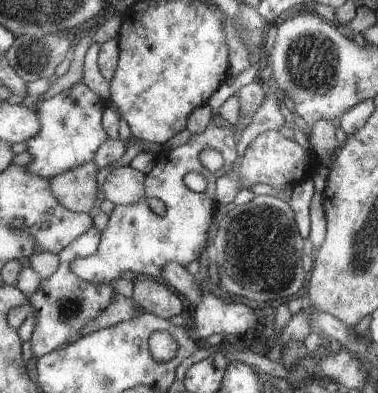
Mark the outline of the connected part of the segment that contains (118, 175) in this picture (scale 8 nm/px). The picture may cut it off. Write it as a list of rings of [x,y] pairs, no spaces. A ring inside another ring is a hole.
[[[132,166],[115,168],[102,185],[105,199],[115,205],[135,204],[145,196],[146,176]]]

